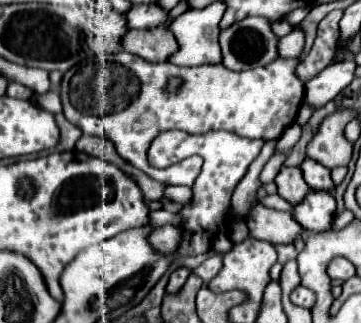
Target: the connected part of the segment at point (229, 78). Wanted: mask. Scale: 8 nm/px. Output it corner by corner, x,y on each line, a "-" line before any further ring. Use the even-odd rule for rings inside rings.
117,52
67,70
59,94
65,118
81,128
83,134
109,138
123,160
149,174
153,180
171,186
193,186
203,166
201,156
185,158
161,170
149,164
147,150
155,140
155,130
177,128
189,130
191,134
227,130
243,138
277,140
295,122
305,98
305,84
295,76
297,64
297,58
277,58
261,68
231,72
223,68
223,64
181,68
167,62
149,64
135,54
-
171,76
183,78
183,86
175,94
163,90

